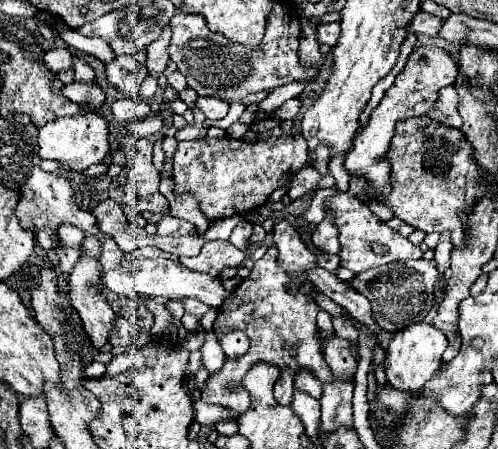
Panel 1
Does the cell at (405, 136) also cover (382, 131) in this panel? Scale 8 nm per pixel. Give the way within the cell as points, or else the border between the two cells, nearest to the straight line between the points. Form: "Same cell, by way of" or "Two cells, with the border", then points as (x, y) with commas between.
Two cells, with the border (391, 189), (391, 167), (389, 162), (385, 160), (385, 156), (389, 151), (392, 137), (395, 135), (396, 125), (409, 118), (427, 115)

